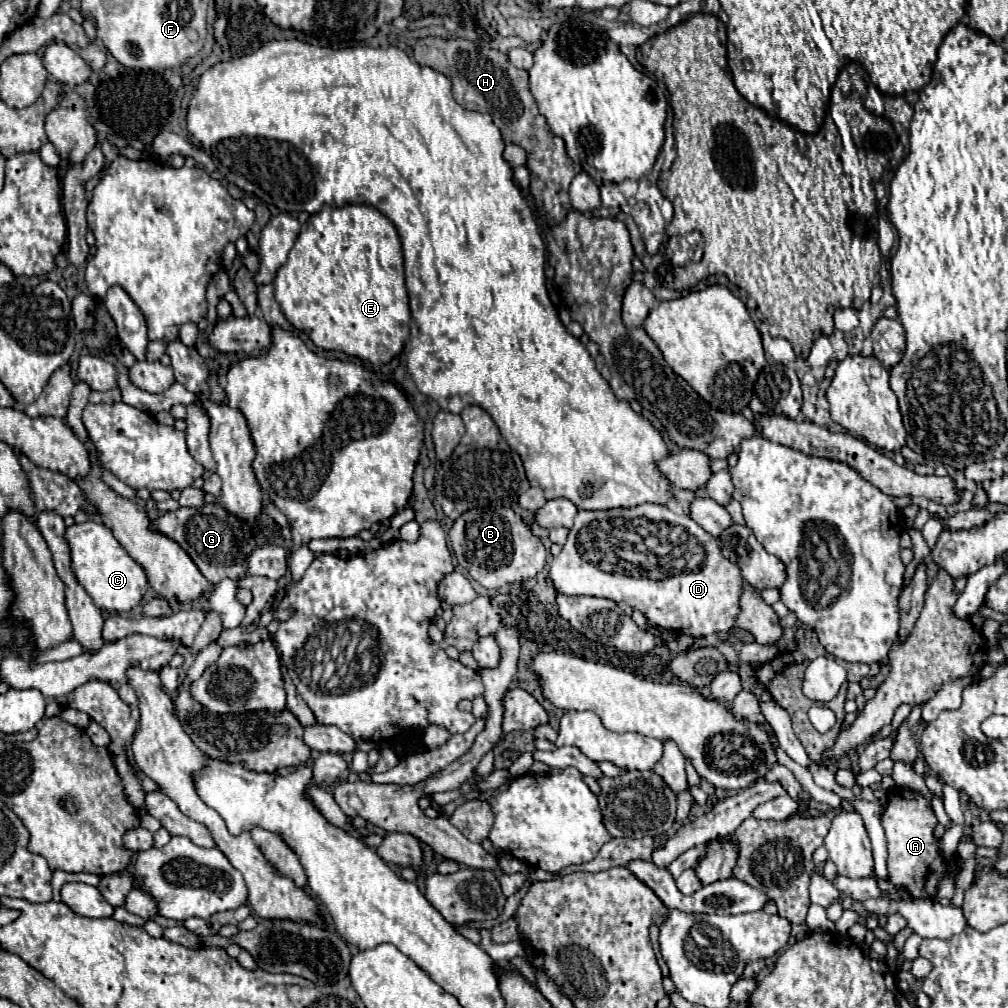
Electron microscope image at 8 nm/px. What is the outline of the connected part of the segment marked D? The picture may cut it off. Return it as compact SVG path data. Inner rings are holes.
M644 503L630 509L618 507L606 511L578 511L562 553L552 559L552 573L548 571L548 583L554 587L556 593L562 595L604 597L616 603L624 601L664 629L682 631L692 637L706 637L712 633L728 633L734 627L738 597L744 579L740 577L740 569L736 567L736 563L728 563L728 559L720 555L718 539L708 535L688 515L674 513L666 505ZM622 545L630 545L628 549L634 551L634 557L624 557L624 553L616 553L616 547L624 549Z

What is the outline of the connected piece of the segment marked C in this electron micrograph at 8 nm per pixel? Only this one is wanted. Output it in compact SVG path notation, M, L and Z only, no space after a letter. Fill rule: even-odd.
M86 521L80 525L72 525L66 529L66 541L72 553L72 569L78 583L92 597L94 605L106 611L130 611L144 599L148 591L148 575L142 565L138 565L126 549L118 543L112 531L104 523Z

